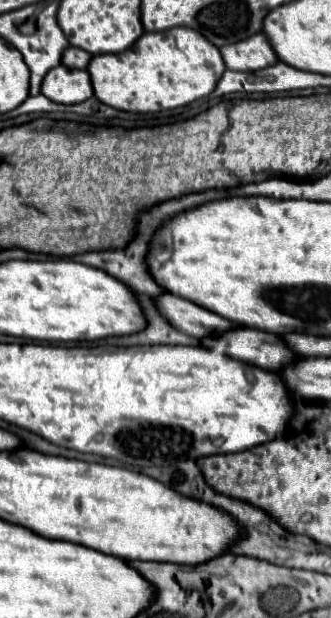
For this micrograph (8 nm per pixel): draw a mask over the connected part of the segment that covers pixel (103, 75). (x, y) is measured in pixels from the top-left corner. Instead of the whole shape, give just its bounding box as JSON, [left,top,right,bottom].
[88,27,226,113]

